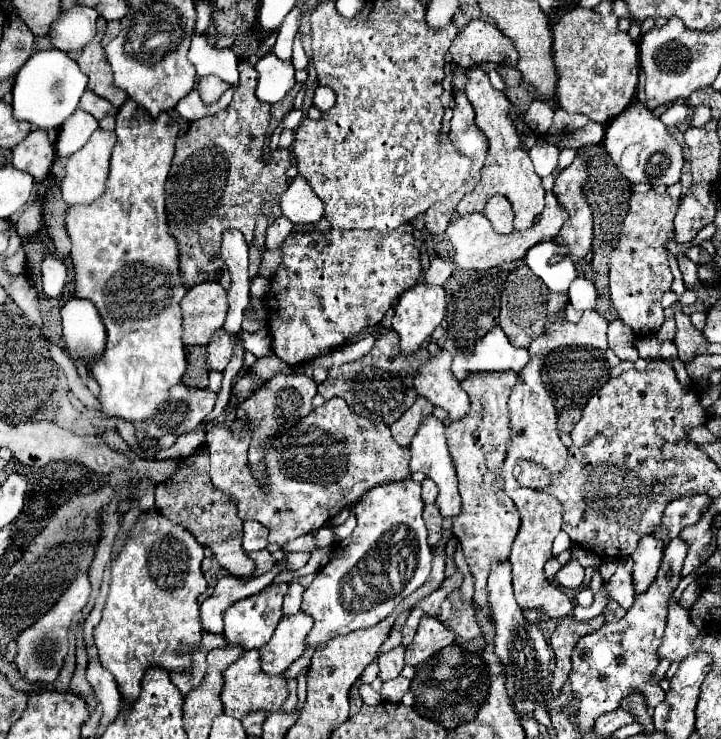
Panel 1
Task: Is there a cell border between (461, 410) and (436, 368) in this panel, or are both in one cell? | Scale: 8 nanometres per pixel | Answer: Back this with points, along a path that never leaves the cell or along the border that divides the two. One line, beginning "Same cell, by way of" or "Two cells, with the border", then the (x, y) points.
Same cell, by way of (447, 389)

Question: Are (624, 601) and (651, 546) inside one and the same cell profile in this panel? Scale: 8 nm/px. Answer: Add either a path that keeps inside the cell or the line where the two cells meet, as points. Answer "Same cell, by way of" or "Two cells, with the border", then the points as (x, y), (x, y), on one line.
Two cells, with the border (631, 556), (634, 561), (634, 588), (639, 595)

